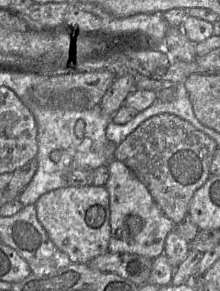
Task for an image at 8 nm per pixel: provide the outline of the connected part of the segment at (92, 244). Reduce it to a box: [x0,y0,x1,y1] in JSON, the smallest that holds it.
[35,186,111,264]

